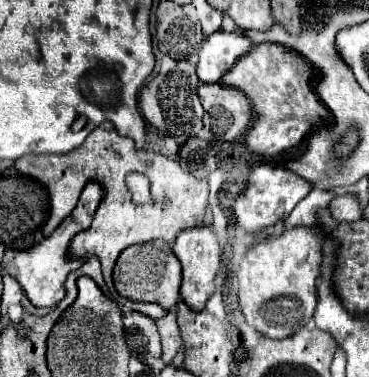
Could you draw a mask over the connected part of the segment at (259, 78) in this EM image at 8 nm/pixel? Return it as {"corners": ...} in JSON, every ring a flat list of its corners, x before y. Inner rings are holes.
{"corners":[[261,43,221,77,223,87,241,89,253,107,255,121,246,135,251,152,265,157,277,156,329,121,329,109,325,109,313,91,313,73,313,67,295,51,275,43]]}

